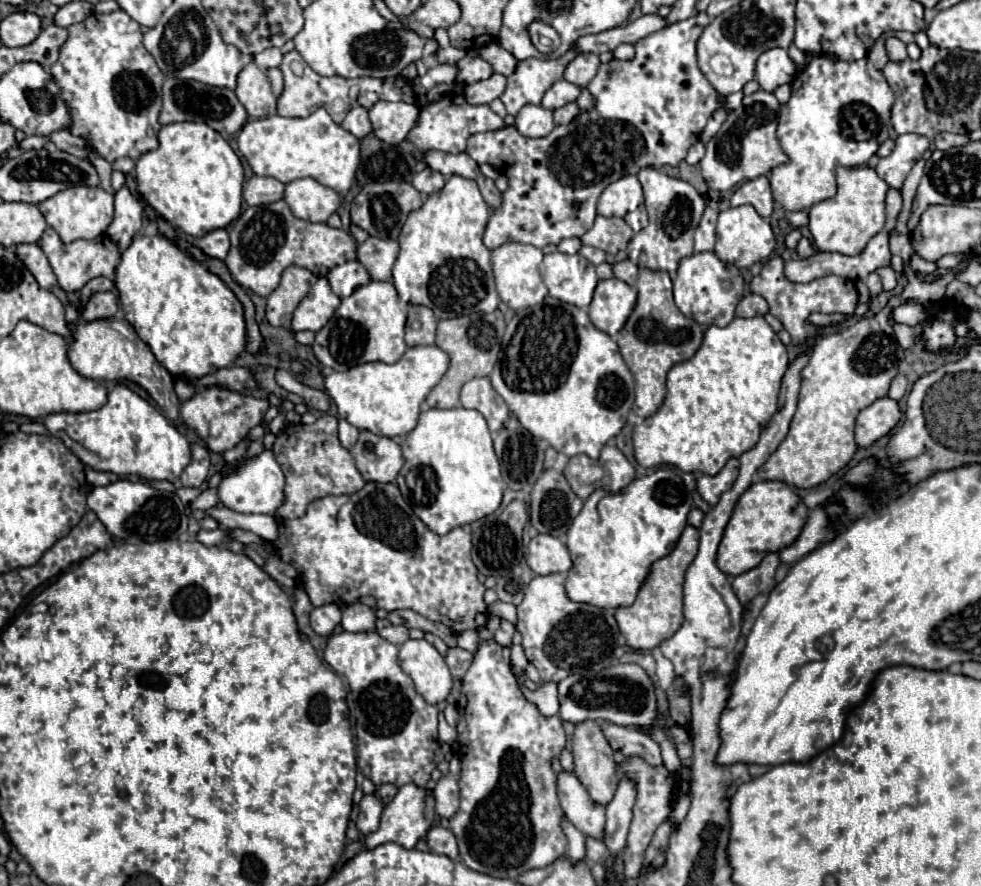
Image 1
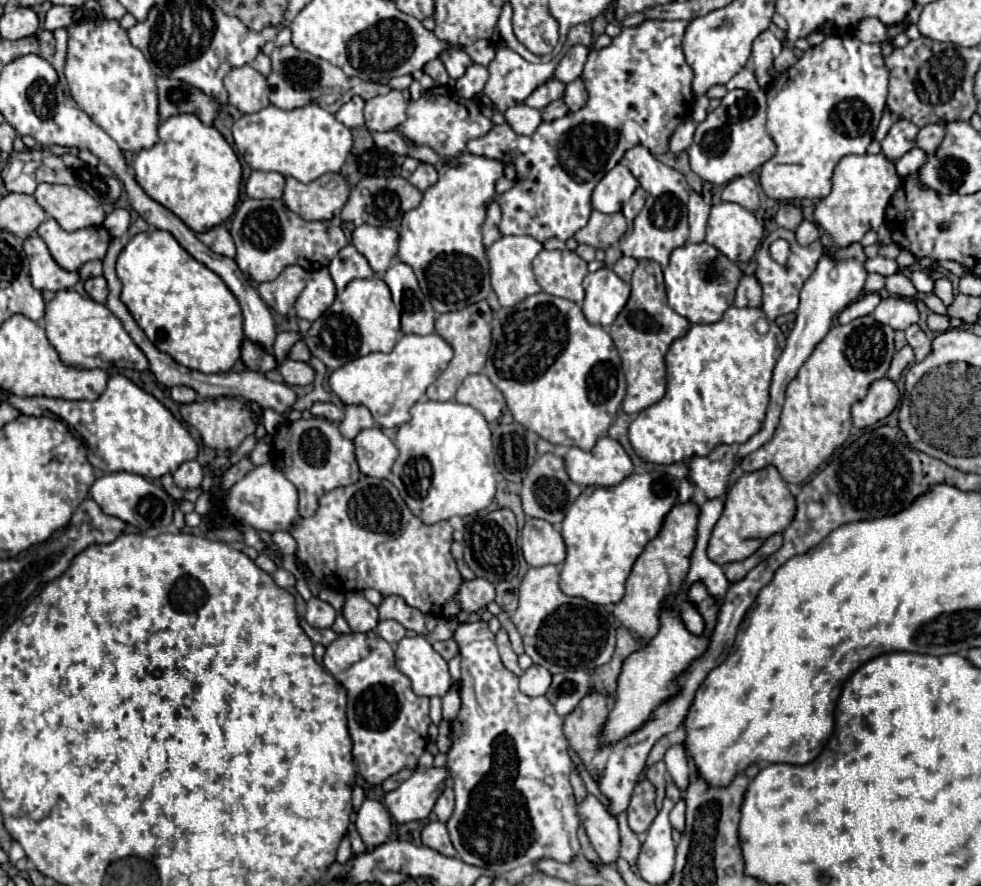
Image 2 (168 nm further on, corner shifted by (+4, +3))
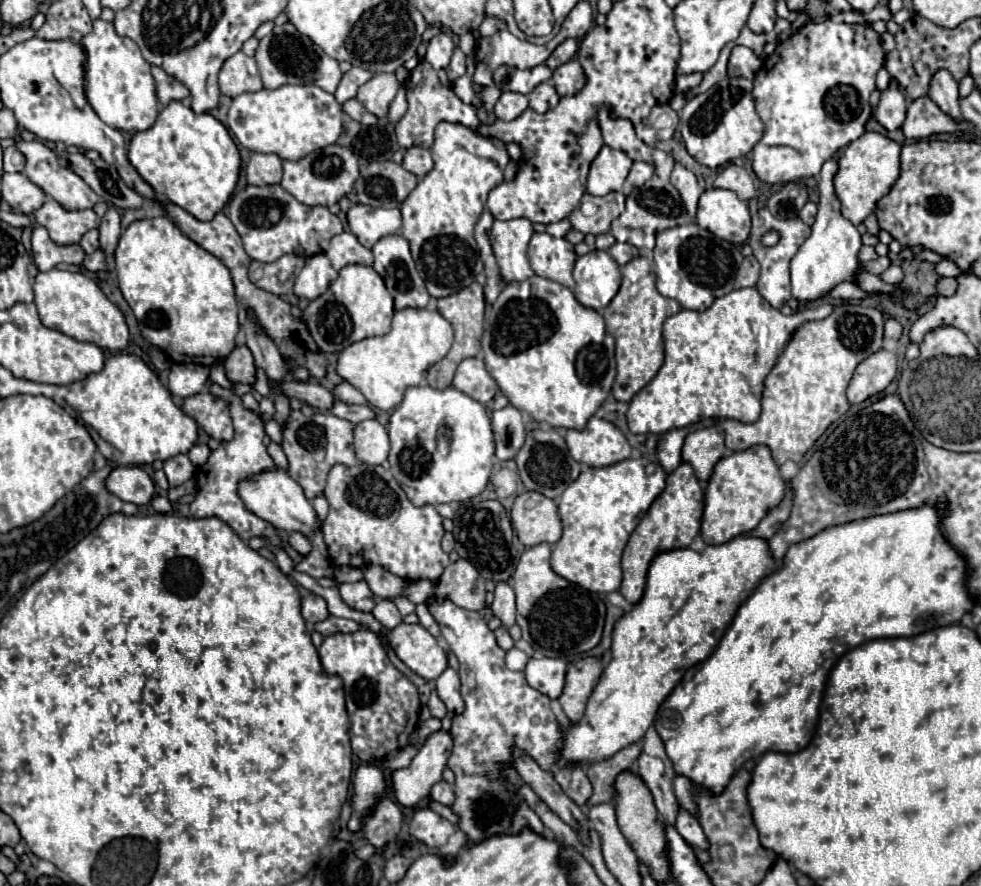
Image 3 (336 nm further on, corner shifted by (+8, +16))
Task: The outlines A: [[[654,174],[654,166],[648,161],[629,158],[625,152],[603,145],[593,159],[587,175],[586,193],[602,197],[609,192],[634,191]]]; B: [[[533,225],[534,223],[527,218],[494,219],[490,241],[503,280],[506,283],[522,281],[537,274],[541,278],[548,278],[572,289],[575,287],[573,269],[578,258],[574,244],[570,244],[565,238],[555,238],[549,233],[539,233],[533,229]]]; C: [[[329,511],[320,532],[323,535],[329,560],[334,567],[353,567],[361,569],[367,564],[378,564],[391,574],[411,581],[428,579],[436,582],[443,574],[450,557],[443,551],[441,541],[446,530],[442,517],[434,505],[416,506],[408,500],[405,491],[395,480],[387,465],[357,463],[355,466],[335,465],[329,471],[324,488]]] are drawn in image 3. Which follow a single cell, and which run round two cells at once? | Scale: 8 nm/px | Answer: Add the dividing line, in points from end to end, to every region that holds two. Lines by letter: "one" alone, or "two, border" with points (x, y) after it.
A: two, border (634, 160), (624, 179), (621, 187), (622, 190)
B: two, border (535, 230), (528, 241), (526, 249), (528, 264), (535, 273)
C: one

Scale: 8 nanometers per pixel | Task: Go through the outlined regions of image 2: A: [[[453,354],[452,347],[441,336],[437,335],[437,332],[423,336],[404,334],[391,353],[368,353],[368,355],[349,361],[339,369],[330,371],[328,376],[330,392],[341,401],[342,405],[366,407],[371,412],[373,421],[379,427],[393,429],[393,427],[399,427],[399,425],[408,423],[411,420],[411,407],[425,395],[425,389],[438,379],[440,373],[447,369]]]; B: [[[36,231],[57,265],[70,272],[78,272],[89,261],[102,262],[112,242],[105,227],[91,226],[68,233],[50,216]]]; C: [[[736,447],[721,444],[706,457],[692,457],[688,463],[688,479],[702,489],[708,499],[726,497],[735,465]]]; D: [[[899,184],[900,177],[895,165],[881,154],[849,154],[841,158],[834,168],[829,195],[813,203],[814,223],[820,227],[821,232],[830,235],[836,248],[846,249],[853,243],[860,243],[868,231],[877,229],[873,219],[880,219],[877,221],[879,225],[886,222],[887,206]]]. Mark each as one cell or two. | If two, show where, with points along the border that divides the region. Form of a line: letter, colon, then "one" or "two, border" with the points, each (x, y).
A: one
B: one
C: one
D: one

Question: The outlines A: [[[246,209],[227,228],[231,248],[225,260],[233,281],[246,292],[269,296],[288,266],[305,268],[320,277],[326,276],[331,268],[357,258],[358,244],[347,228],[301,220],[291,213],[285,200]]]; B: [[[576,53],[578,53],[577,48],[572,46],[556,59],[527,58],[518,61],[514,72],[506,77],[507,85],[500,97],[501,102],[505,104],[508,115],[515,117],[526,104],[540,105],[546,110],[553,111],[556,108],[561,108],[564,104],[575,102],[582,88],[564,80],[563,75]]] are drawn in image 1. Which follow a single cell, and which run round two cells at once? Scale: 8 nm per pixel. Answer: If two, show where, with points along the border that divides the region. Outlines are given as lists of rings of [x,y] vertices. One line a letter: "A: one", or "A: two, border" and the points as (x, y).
A: one
B: two, border (562, 79), (560, 78), (542, 96), (540, 104)

